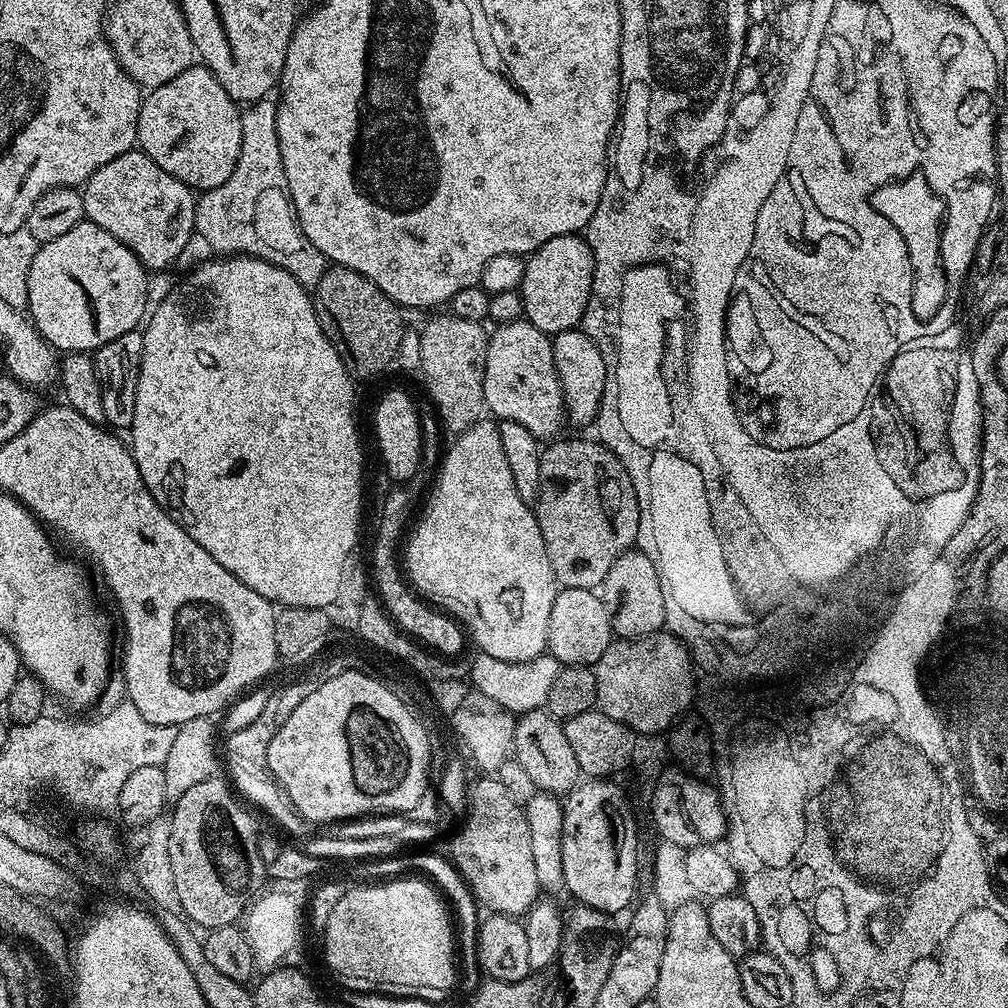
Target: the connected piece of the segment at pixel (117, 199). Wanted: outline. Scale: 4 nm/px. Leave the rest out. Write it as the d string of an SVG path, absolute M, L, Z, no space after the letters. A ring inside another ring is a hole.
M133 150L106 162L82 186L84 215L110 230L144 263L145 269L168 268L194 240L196 196L193 189L166 174L146 153Z

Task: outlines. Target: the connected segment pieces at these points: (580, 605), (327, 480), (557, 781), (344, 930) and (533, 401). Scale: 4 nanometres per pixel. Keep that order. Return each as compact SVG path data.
M560 588L554 598L554 610L550 610L550 628L546 652L561 666L594 666L602 654L612 645L614 633L612 616L608 613L603 599L590 588Z
M224 254L219 258L212 258L216 260L208 260L205 264L198 265L177 288L169 290L168 297L157 308L155 305L151 309L146 320L146 327L143 329L144 345L142 346L142 362L138 376L138 394L134 398L134 422L130 429L132 456L136 460L138 474L142 474L142 482L146 482L146 490L150 490L150 494L156 499L158 506L165 508L168 515L187 530L190 538L194 538L194 542L198 542L198 546L202 546L202 550L206 550L210 554L210 558L214 558L214 562L226 566L226 570L230 570L230 574L234 574L234 578L238 578L246 586L250 586L250 590L271 600L273 605L327 609L335 602L338 595L338 582L340 582L342 566L345 565L346 558L349 557L351 551L358 548L356 539L360 536L360 515L364 512L364 452L360 449L360 436L356 433L356 392L352 389L354 380L348 367L342 362L338 350L334 350L330 338L326 338L326 334L318 322L316 306L309 289L299 284L285 268L279 268L278 265L272 264L267 258L261 258L259 255L256 255L257 257L248 255Z
M544 708L523 713L516 721L512 752L518 762L532 779L534 786L541 793L548 793L557 798L567 797L568 793L581 783L582 773L578 766L578 758L574 758L574 750L566 739L564 725Z
M392 878L386 888L371 891L358 892L353 887L340 901L333 903L327 913L328 925L324 928L323 959L326 963L334 966L336 971L342 970L353 981L373 980L376 984L393 984L396 988L433 988L436 992L455 989L458 984L458 944L454 939L454 924L441 893L431 883L420 880Z
M523 318L491 329L486 350L484 406L497 421L518 422L541 442L561 435L560 427L566 424L564 391L556 373L549 333Z

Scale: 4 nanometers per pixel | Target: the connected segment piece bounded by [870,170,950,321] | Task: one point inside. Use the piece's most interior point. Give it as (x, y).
(915, 211)

